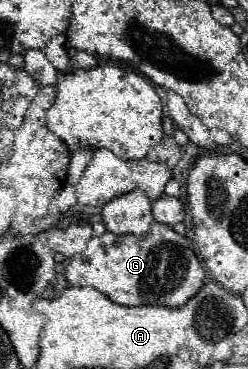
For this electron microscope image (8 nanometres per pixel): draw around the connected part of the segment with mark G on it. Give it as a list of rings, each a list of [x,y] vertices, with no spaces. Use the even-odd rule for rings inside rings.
[[[152,223],[150,231],[140,237],[130,235],[130,233],[116,235],[112,231],[106,231],[100,237],[92,237],[82,255],[76,255],[68,265],[70,285],[94,287],[120,305],[154,303],[154,305],[166,305],[166,307],[180,307],[204,285],[204,277],[206,277],[204,267],[198,255],[194,253],[192,241],[188,237],[178,235],[170,225],[164,225],[164,223]]]

